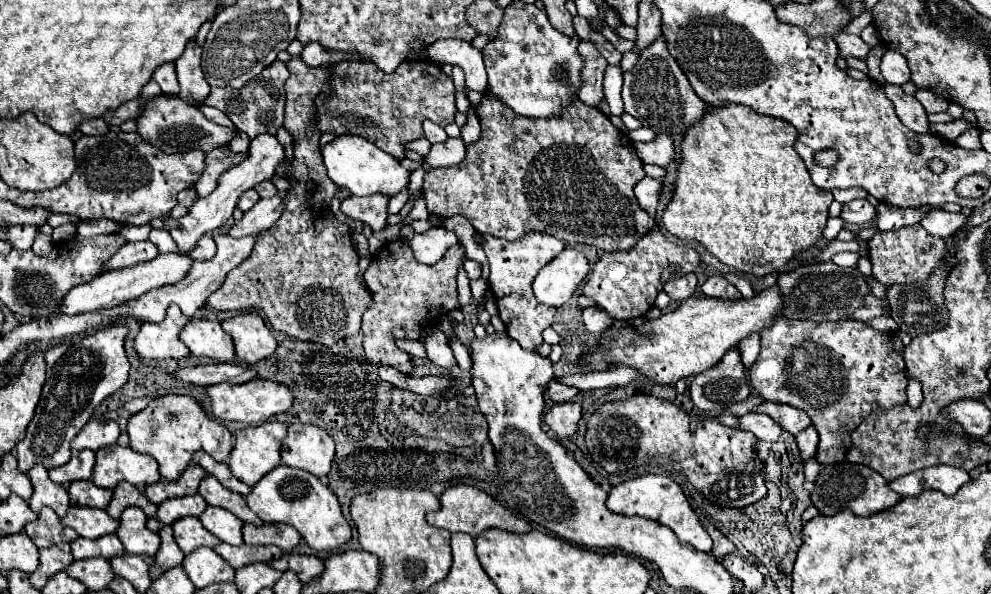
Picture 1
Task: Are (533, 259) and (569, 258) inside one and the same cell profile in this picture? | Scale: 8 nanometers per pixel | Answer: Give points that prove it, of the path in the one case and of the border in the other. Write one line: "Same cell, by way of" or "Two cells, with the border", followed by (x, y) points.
Two cells, with the border (557, 308), (544, 305), (536, 299), (533, 292), (533, 282), (538, 273), (554, 257), (562, 253), (567, 246)

